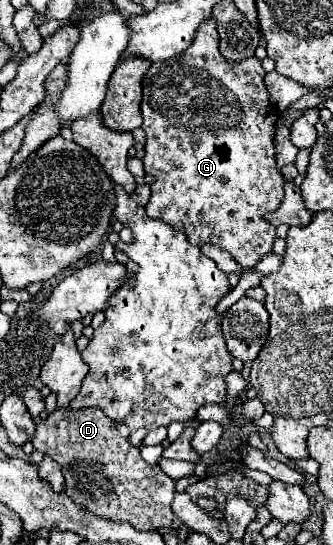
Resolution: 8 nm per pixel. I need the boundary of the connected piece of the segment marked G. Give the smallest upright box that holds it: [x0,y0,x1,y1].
[142,17,284,269]

